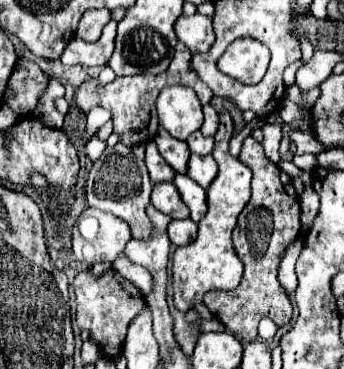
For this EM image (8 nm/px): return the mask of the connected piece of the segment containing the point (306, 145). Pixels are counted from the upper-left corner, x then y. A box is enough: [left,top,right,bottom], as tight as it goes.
[289,131,327,155]

